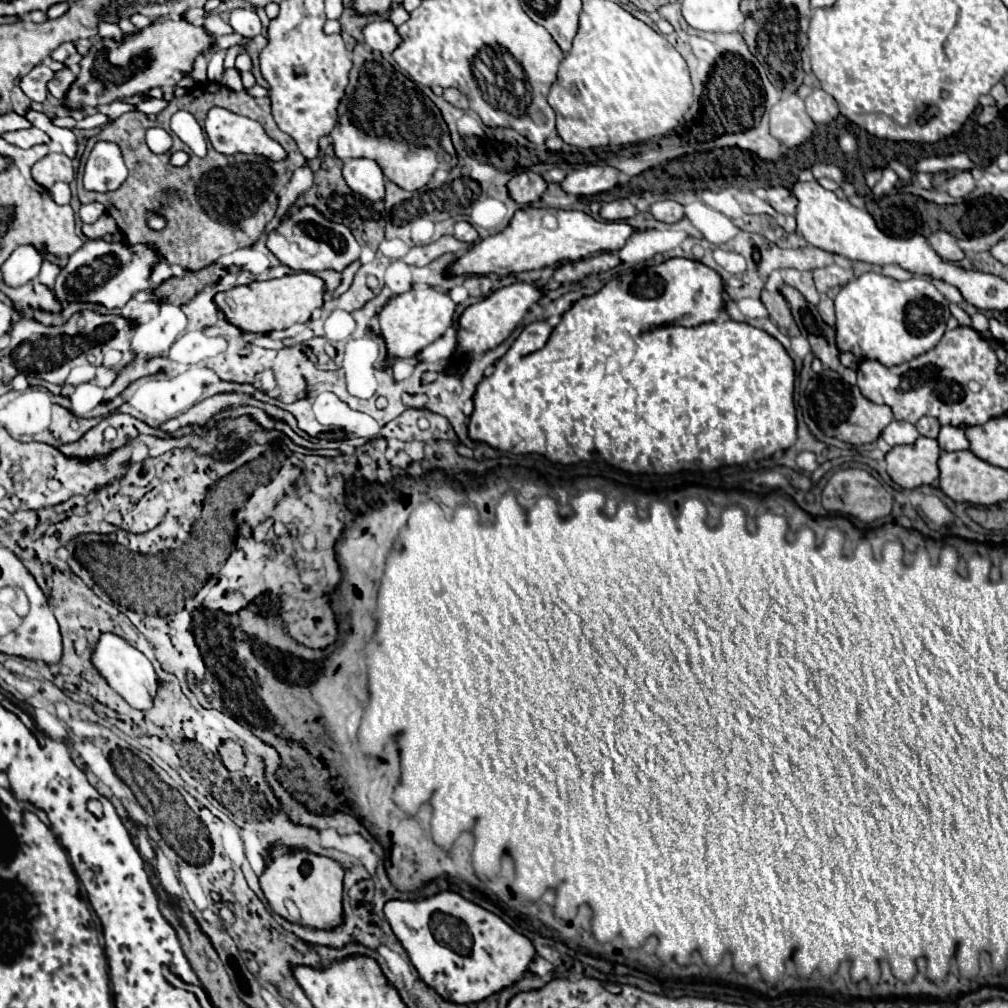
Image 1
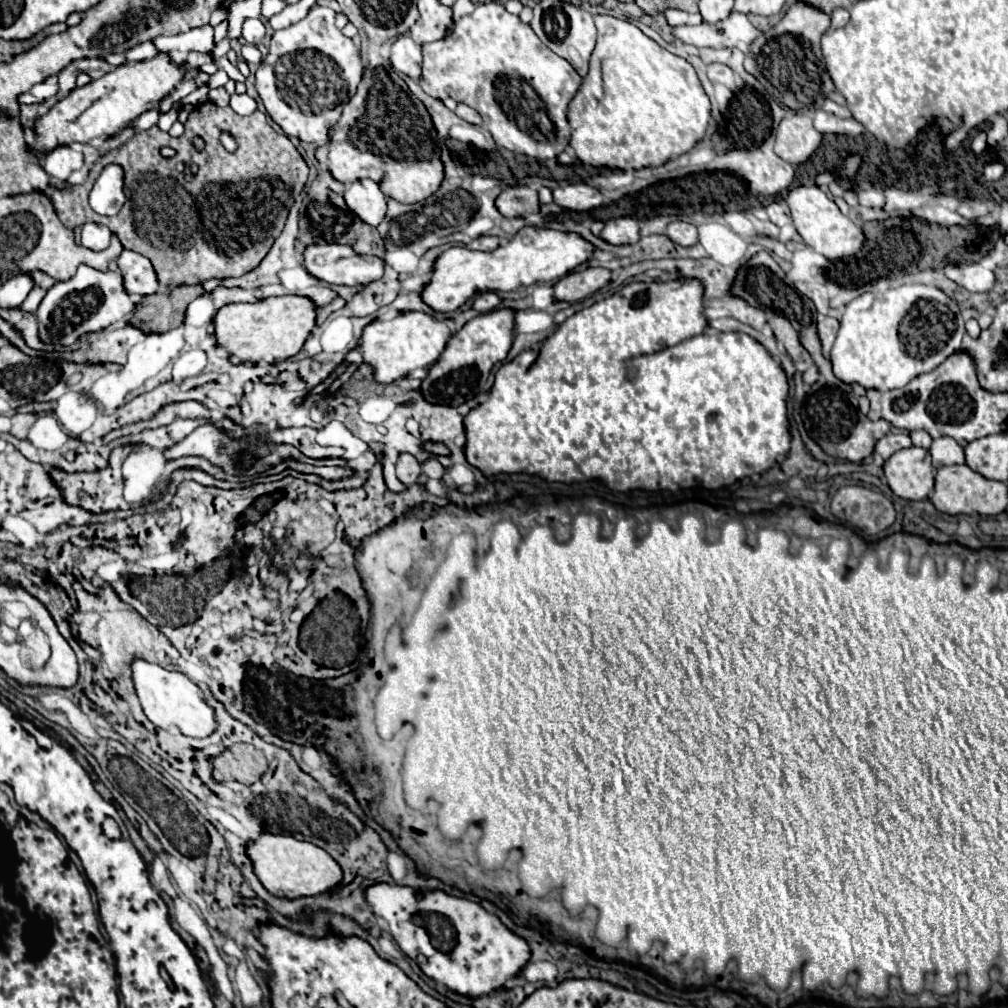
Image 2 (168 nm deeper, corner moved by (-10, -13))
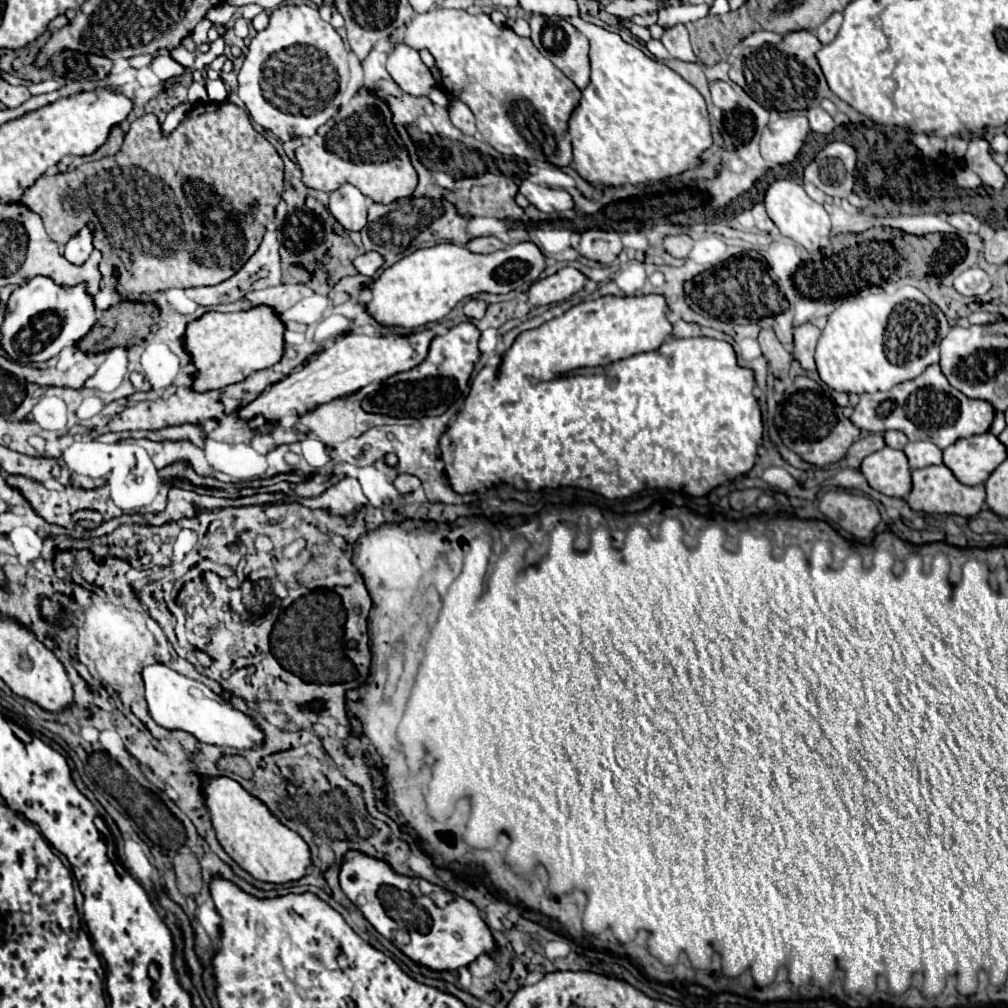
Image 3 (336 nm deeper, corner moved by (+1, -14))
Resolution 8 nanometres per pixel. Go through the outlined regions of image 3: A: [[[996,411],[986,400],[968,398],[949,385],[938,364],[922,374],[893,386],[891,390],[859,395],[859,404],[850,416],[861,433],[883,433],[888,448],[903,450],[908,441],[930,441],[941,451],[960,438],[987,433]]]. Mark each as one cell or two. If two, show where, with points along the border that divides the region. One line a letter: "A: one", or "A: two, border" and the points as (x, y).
A: two, border (883, 433), (888, 430), (898, 430), (908, 440)

